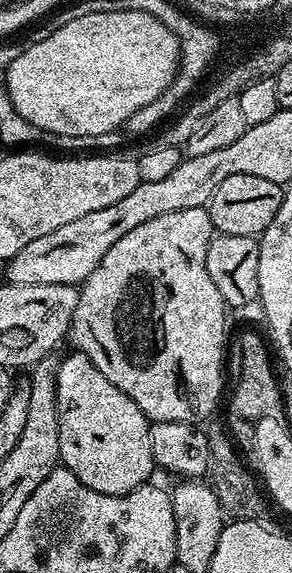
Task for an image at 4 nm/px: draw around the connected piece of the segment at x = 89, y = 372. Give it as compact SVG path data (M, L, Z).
M77 350L71 351L71 356L61 361L58 370L58 385L56 386L56 406L60 418L60 464L61 467L72 470L84 486L96 490L100 494L123 496L140 485L147 483L150 476L156 472L154 455L152 454L152 438L150 437L151 421L146 415L120 390L120 386L112 386L96 366L92 366L92 358L88 358Z

